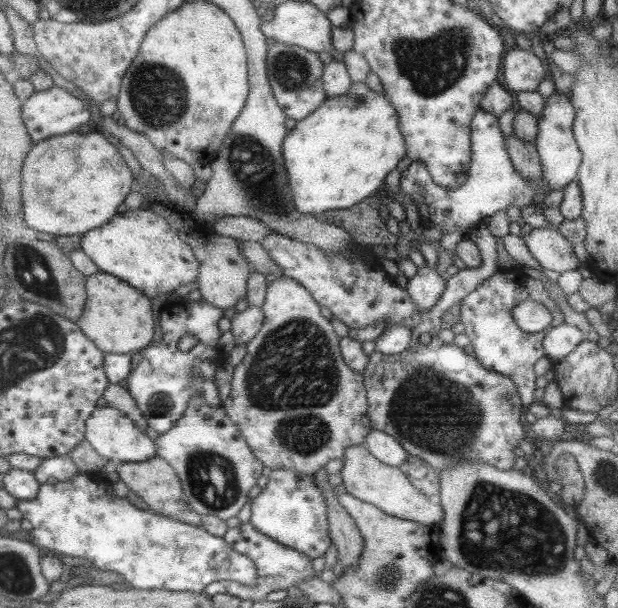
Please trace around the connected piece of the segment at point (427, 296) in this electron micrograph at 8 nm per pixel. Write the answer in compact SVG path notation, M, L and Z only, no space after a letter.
M425 266L409 279L407 290L420 312L427 312L439 302L447 284L447 276L441 277L437 268Z

